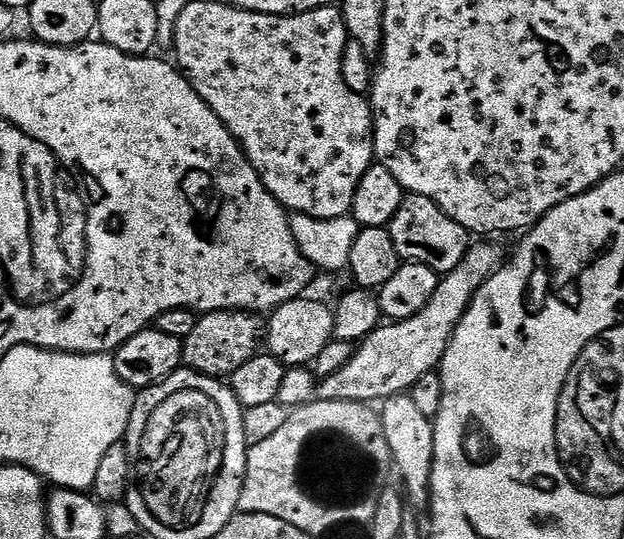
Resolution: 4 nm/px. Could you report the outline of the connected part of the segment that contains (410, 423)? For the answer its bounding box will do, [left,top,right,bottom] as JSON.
[380,394,435,508]

